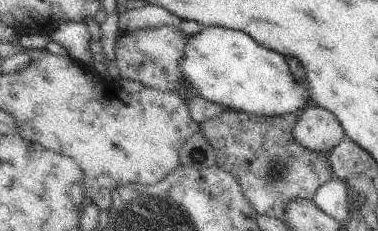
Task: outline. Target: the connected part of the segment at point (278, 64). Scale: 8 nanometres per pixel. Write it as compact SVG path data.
M207 28L193 34L179 68L185 84L183 93L197 94L231 111L268 117L295 112L310 103L307 88L291 74L287 60L279 52L257 44L245 32Z

